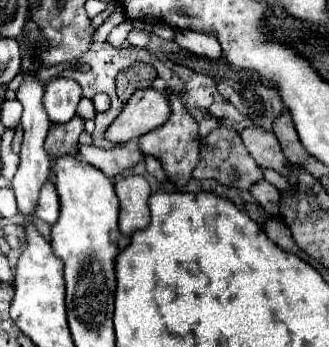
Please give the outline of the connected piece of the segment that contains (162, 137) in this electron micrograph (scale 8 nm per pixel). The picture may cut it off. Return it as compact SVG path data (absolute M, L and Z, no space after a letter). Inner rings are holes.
M170 94L170 106L172 106L172 114L170 114L168 122L164 122L164 126L140 136L138 146L140 146L142 154L154 156L156 160L162 162L162 168L174 186L184 186L184 184L188 184L190 174L192 174L194 166L198 164L198 152L200 152L198 124L188 114L188 110L184 108L184 102L178 94Z

